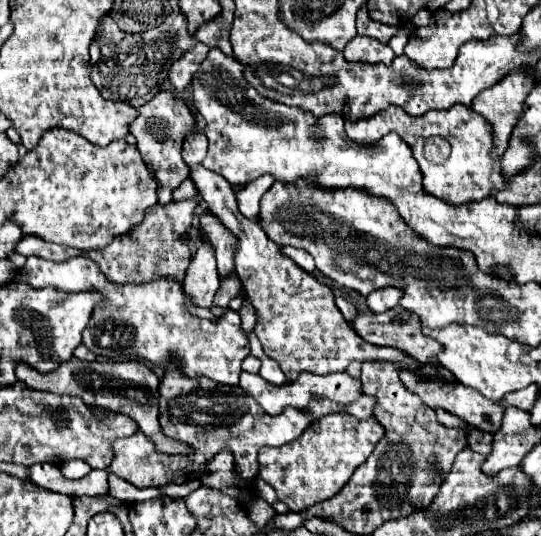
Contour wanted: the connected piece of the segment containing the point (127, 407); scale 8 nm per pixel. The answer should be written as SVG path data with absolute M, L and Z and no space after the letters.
M71 359L67 363L63 363L63 367L59 367L53 373L39 373L33 367L27 367L25 363L19 363L17 369L17 379L23 381L29 389L37 389L37 391L51 391L51 393L59 393L59 395L77 395L81 397L89 407L103 407L103 409L111 409L115 413L123 413L129 415L139 429L155 443L157 451L163 453L189 453L191 449L185 447L179 441L167 439L161 433L159 427L159 419L157 419L157 401L159 401L159 379L157 375L141 361L81 361L81 359Z

